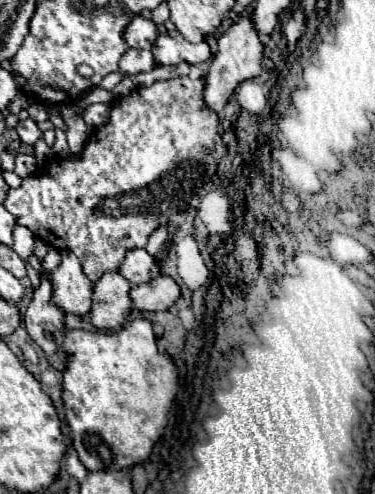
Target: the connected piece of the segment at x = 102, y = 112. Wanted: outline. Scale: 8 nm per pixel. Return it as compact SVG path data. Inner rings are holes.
M91 104L83 112L83 120L91 130L101 128L105 120L109 120L109 104Z

